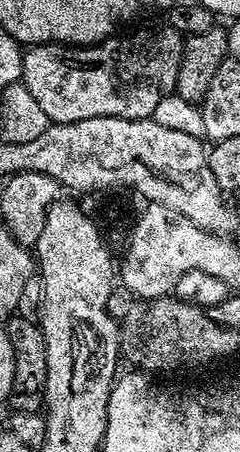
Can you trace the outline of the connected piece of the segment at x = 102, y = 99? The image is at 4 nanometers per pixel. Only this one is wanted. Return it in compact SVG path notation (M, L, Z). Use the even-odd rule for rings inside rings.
M160 24L160 29L135 29L132 33L120 32L106 37L93 45L30 46L23 54L22 83L47 116L48 122L56 125L77 123L81 119L120 117L121 119L154 118L157 103L175 93L177 71L183 58L184 36L170 25Z

